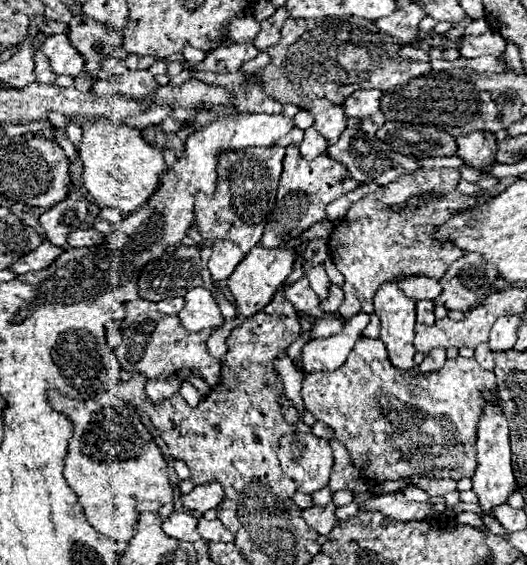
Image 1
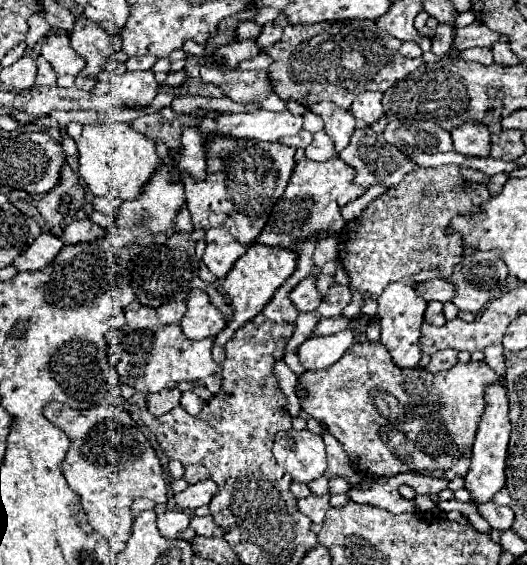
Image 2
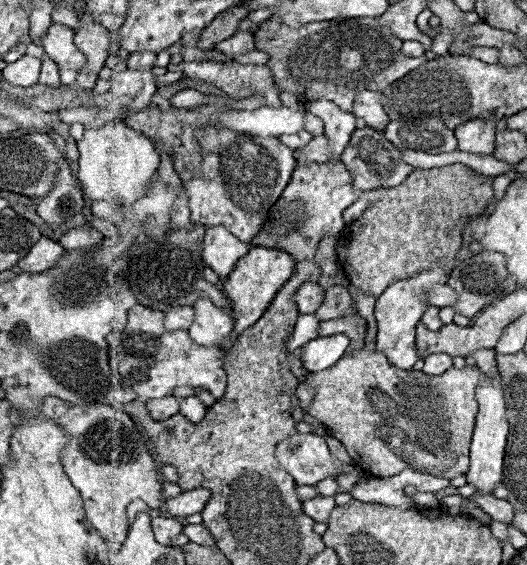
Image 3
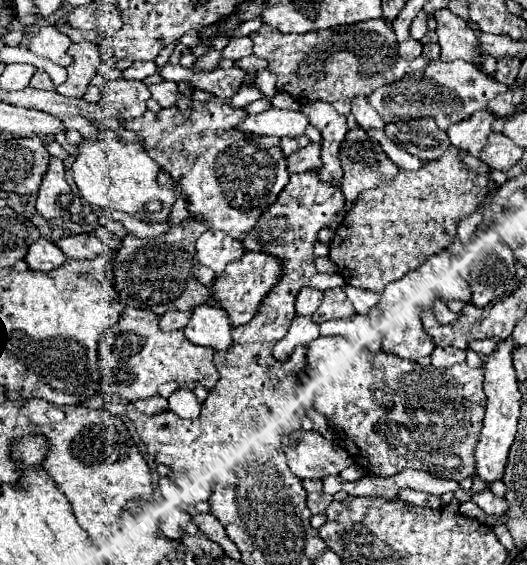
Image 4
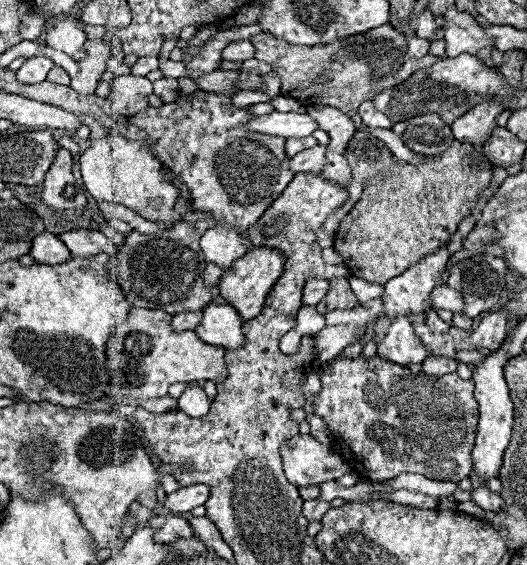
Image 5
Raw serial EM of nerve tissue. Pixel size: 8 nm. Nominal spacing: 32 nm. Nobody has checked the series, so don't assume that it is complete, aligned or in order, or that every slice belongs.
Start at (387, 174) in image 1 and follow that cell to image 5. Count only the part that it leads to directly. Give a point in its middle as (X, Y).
(368, 155)

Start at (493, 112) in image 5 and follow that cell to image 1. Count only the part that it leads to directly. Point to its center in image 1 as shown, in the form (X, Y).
(477, 151)

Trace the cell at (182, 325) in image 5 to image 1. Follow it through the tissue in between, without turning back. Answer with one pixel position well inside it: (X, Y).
(170, 306)

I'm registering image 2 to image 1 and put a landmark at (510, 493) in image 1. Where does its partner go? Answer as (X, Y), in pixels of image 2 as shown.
(500, 492)

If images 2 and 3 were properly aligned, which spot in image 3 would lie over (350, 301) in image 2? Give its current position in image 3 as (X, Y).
(348, 303)

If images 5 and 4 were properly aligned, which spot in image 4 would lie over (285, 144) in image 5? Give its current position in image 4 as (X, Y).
(280, 143)

